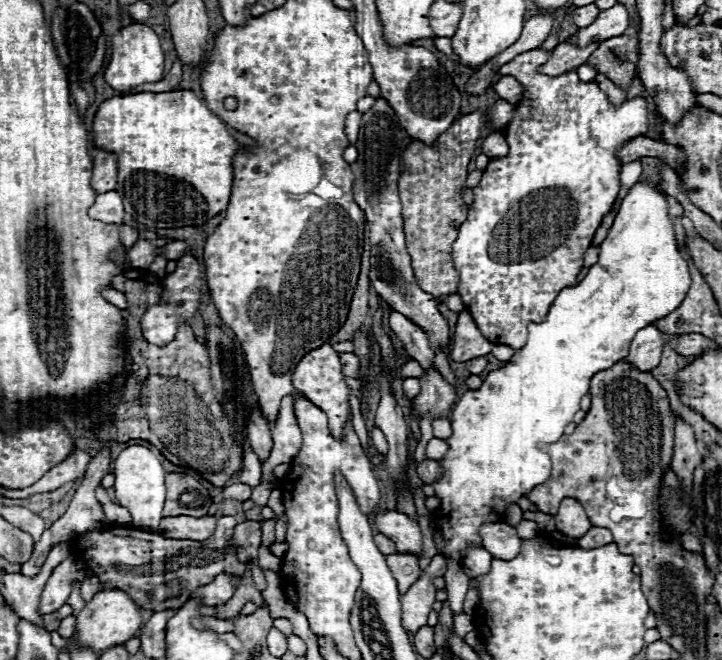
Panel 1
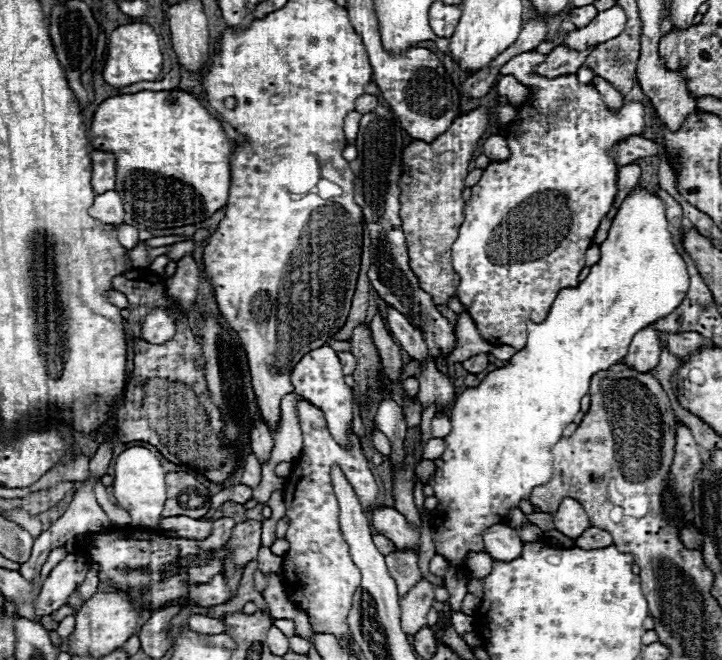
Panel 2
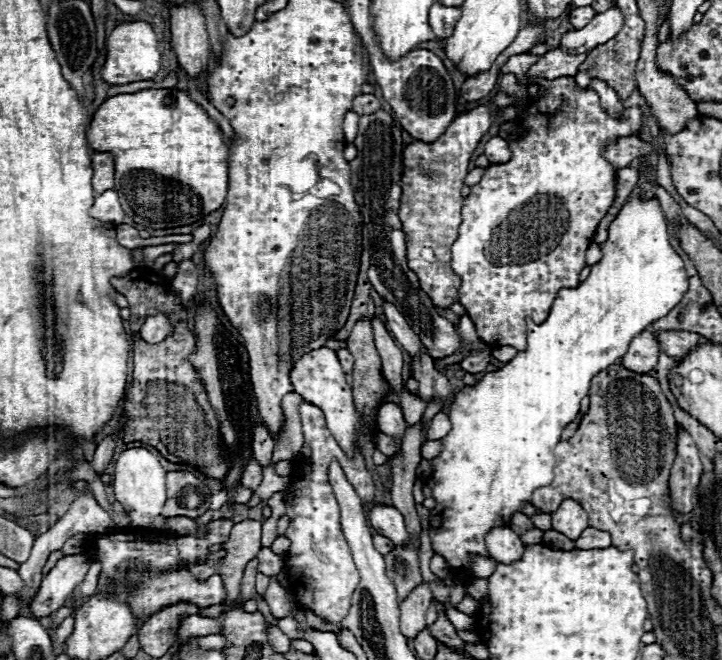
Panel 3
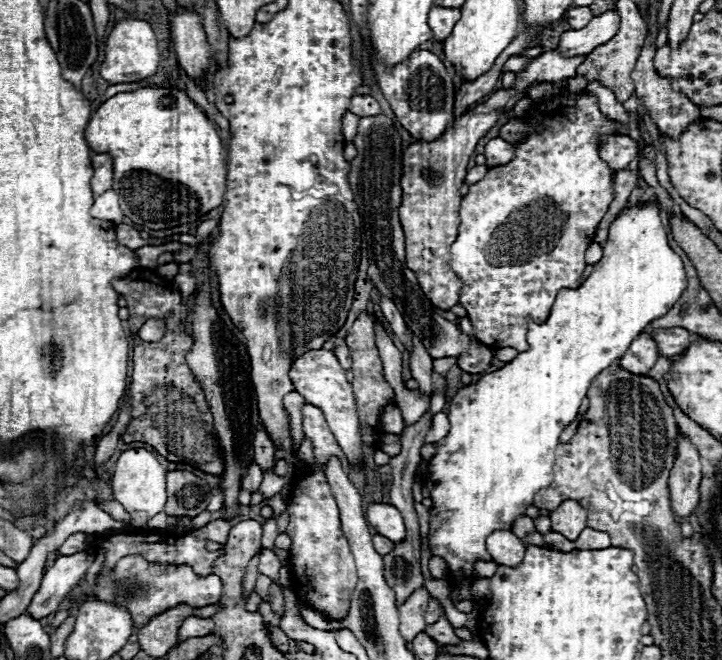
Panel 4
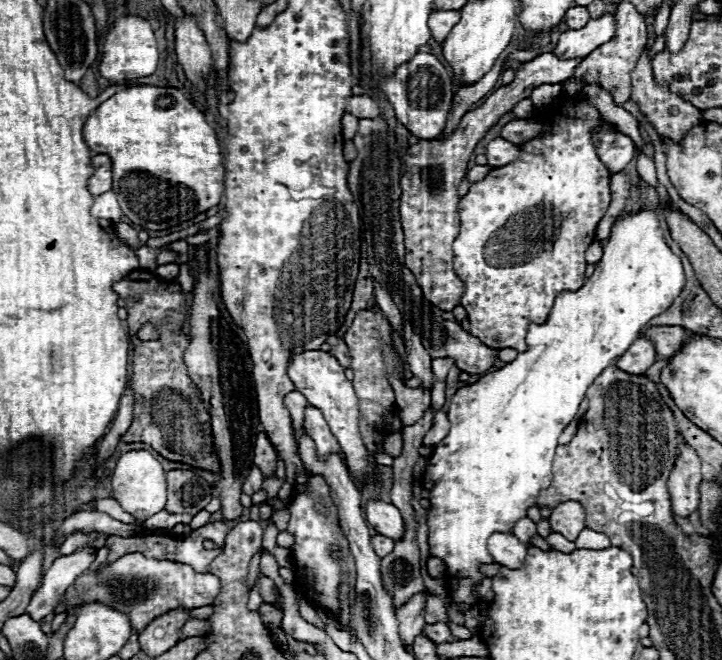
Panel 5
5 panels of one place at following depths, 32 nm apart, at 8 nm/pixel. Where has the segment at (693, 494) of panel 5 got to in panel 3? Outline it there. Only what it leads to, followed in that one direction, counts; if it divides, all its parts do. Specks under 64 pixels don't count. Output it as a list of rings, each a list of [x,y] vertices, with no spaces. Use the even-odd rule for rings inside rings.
[[[678,428],[676,440],[678,440],[676,460],[670,472],[670,496],[672,496],[672,508],[680,514],[688,514],[692,512],[696,502],[694,490],[702,474],[702,462],[698,448],[686,430]]]

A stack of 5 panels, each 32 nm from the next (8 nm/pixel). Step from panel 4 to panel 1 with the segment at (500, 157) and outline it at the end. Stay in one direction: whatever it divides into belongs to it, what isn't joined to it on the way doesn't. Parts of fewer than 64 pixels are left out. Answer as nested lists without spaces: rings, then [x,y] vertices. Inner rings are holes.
[[[492,132],[484,138],[484,144],[482,144],[482,152],[488,156],[488,158],[496,158],[496,156],[502,156],[502,154],[508,154],[508,144],[504,140],[504,136],[500,132]]]

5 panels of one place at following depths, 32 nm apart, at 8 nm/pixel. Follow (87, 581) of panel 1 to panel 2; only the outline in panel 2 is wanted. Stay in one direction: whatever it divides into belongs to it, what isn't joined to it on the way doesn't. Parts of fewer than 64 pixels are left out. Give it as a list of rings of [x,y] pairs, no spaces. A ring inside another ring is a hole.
[[[92,566],[86,580],[80,584],[80,596],[84,600],[90,600],[96,592],[98,592],[98,566]]]

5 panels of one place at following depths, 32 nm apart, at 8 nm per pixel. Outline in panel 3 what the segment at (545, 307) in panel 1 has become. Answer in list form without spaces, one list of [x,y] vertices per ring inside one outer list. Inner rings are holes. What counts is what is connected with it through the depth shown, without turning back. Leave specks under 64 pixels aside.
[[[518,54],[518,56],[512,56],[504,66],[502,66],[502,74],[514,74],[520,82],[524,84],[536,84],[540,86],[540,94],[534,96],[534,98],[528,98],[528,104],[524,106],[524,110],[518,114],[516,122],[520,126],[520,134],[518,138],[510,140],[510,150],[512,150],[512,158],[504,164],[490,164],[482,176],[482,180],[470,188],[470,196],[464,200],[464,206],[462,206],[462,224],[460,224],[460,236],[456,238],[456,242],[452,244],[452,268],[454,272],[462,278],[462,284],[458,288],[458,300],[460,304],[466,308],[468,316],[472,318],[474,326],[476,326],[476,332],[478,336],[490,344],[492,348],[494,346],[514,346],[516,350],[524,350],[526,348],[526,322],[532,320],[536,324],[544,322],[548,318],[548,312],[550,312],[550,306],[556,298],[556,294],[562,290],[562,288],[576,288],[580,284],[578,276],[582,272],[582,268],[586,266],[584,262],[584,252],[586,248],[592,244],[592,236],[600,224],[600,220],[606,216],[608,208],[612,206],[614,202],[614,194],[616,194],[616,170],[614,166],[604,158],[604,150],[606,146],[616,140],[616,138],[622,138],[622,136],[632,136],[634,132],[640,132],[642,130],[642,108],[640,106],[630,106],[630,108],[624,108],[622,116],[620,118],[614,118],[610,116],[608,112],[604,112],[602,104],[600,104],[600,98],[594,90],[590,88],[580,88],[576,86],[574,82],[574,76],[562,76],[562,78],[556,78],[556,80],[546,80],[546,78],[528,78],[528,70],[532,64],[536,64],[542,56],[538,54]]]

